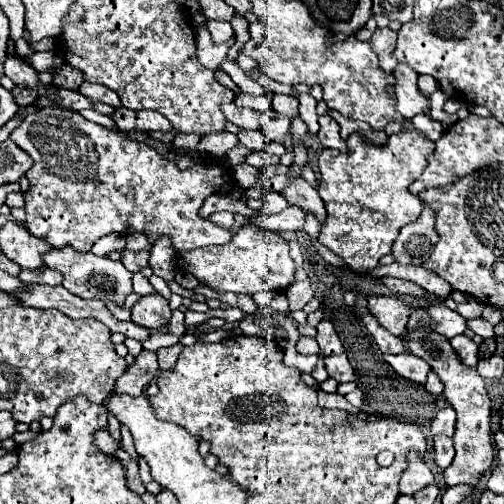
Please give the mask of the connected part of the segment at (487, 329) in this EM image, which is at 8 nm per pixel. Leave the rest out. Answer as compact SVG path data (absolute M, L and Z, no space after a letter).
M475 318L475 320L467 320L467 326L473 328L475 334L483 336L483 338L495 338L495 332L493 332L493 324L485 322L483 318Z

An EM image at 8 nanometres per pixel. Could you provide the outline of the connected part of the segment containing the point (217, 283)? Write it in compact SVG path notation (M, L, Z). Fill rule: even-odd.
M245 224L233 236L229 244L223 246L207 246L191 252L177 252L181 268L193 274L203 286L223 294L257 294L263 290L283 292L295 278L295 262L289 256L289 242L283 240L277 232L263 230L255 224Z

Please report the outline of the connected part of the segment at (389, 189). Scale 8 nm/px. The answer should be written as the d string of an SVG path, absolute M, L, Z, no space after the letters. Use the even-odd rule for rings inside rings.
M401 130L389 136L389 142L381 148L363 144L359 136L357 140L347 154L337 150L323 150L319 154L321 180L317 190L325 202L327 218L317 240L343 258L353 272L365 274L377 268L381 256L391 252L399 228L419 218L423 202L409 192L409 186L423 174L427 154L433 152L435 144L417 130Z

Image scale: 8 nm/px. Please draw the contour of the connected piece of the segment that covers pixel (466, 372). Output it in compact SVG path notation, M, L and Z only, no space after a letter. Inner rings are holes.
M415 306L411 308L411 320L407 322L407 328L411 328L411 340L407 340L407 348L411 354L423 358L433 372L441 378L445 384L445 398L457 412L457 426L453 434L455 442L455 460L453 464L443 472L445 484L477 484L479 476L487 472L495 460L495 450L491 444L491 400L485 390L485 382L479 376L477 368L465 368L463 362L459 362L459 356L455 356L455 350L451 350L451 342L443 340L437 332L431 332L431 328L415 328L419 324L419 316L427 312L427 306Z

